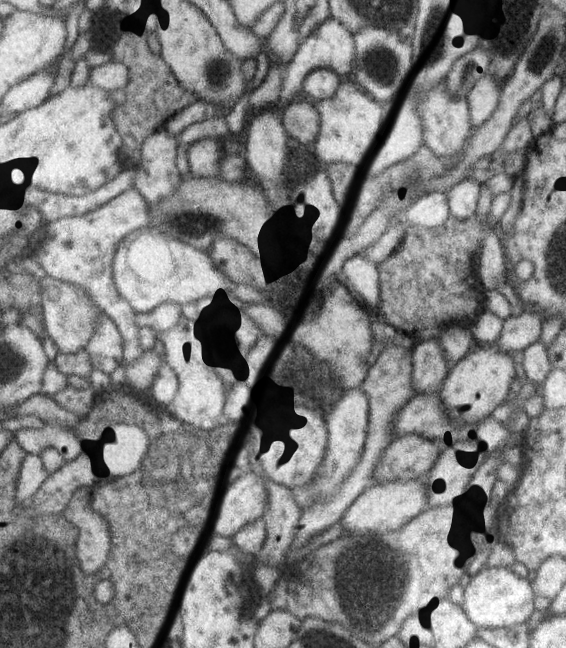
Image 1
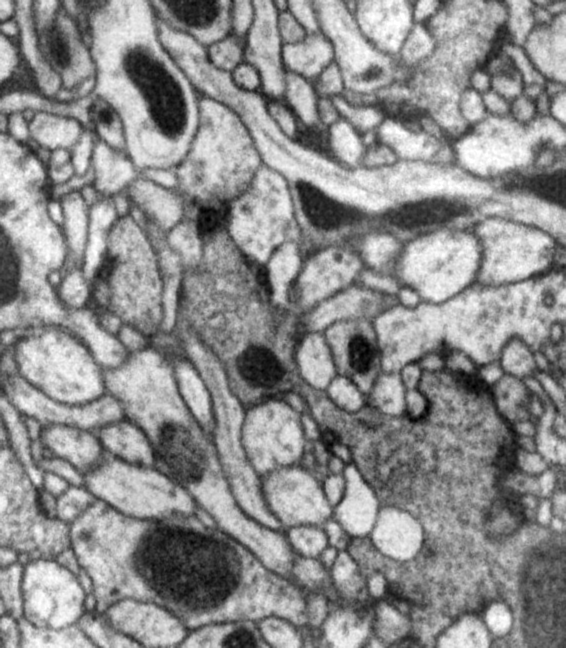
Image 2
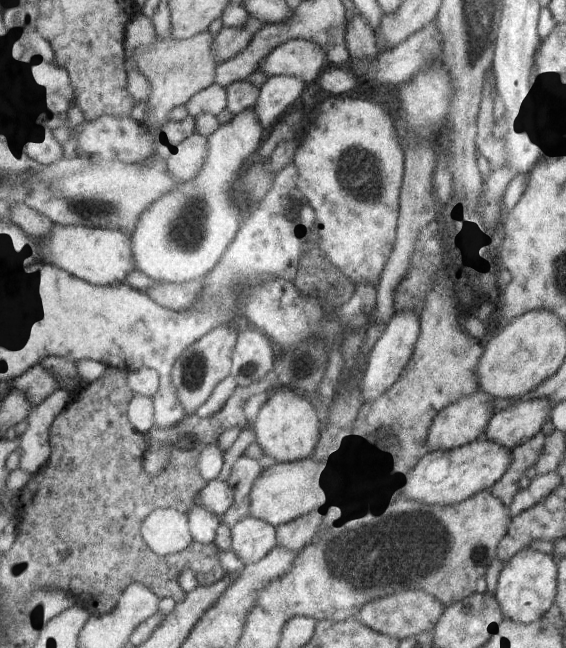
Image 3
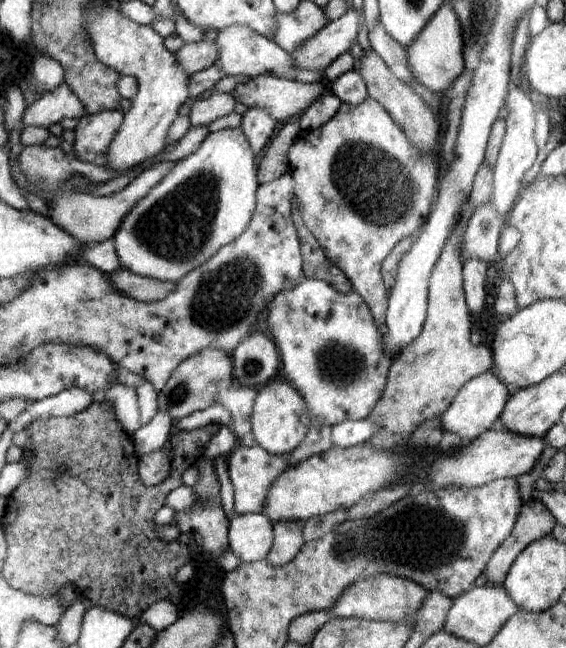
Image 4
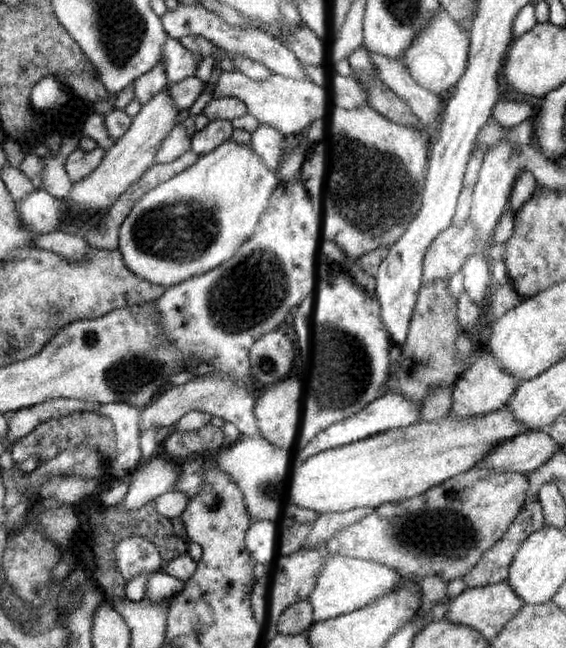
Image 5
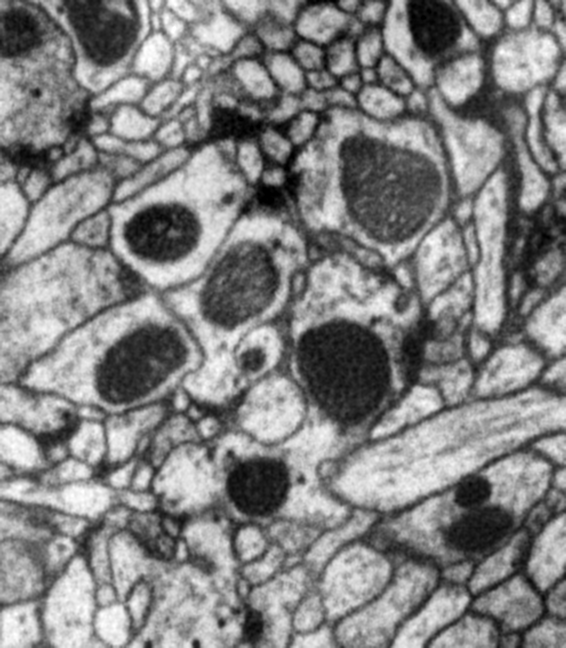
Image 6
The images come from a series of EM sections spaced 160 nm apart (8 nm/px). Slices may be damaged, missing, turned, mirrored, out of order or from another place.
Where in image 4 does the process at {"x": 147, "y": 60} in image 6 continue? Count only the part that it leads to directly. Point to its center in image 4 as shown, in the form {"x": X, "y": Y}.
{"x": 192, "y": 58}

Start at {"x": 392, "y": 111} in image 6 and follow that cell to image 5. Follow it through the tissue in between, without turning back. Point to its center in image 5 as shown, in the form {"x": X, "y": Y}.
{"x": 346, "y": 92}

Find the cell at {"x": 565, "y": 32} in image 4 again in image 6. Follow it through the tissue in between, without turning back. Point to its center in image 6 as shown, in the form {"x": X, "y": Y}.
{"x": 519, "y": 60}

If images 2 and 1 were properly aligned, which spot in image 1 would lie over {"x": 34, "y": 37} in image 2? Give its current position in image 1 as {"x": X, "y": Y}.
{"x": 526, "y": 35}

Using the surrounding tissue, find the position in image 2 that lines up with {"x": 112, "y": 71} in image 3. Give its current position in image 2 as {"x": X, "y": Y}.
{"x": 453, "y": 71}

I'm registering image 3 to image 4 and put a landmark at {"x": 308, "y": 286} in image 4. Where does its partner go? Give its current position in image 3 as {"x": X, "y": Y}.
{"x": 308, "y": 286}

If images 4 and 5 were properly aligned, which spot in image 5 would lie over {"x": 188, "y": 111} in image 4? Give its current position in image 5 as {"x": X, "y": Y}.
{"x": 199, "y": 112}

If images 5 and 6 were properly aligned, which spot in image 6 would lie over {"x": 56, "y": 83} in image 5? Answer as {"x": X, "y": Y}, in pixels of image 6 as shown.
{"x": 46, "y": 82}

